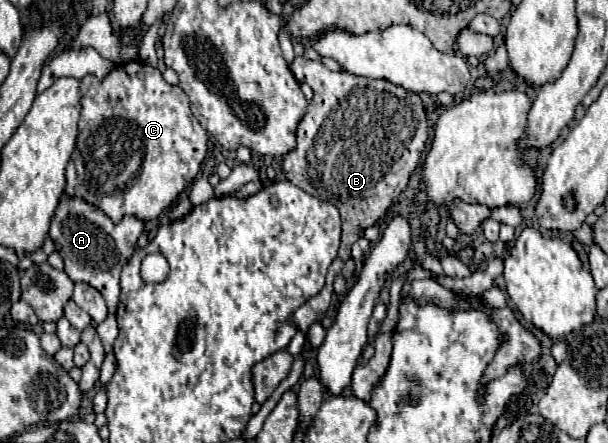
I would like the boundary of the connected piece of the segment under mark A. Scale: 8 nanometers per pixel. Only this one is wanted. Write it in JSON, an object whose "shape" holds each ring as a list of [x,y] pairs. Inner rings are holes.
{"shape":[[[79,198],[61,200],[51,220],[49,238],[55,242],[57,252],[65,260],[65,272],[73,282],[85,282],[97,288],[109,308],[109,314],[115,314],[119,304],[119,274],[127,264],[131,254],[137,248],[137,240],[143,234],[143,222],[137,218],[123,218],[119,224],[113,224],[101,210],[89,206]]]}

